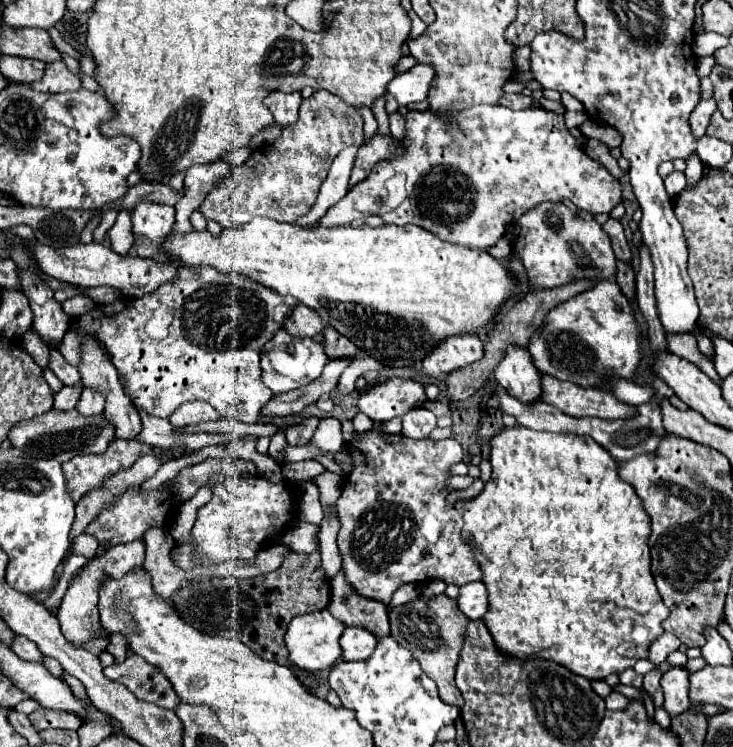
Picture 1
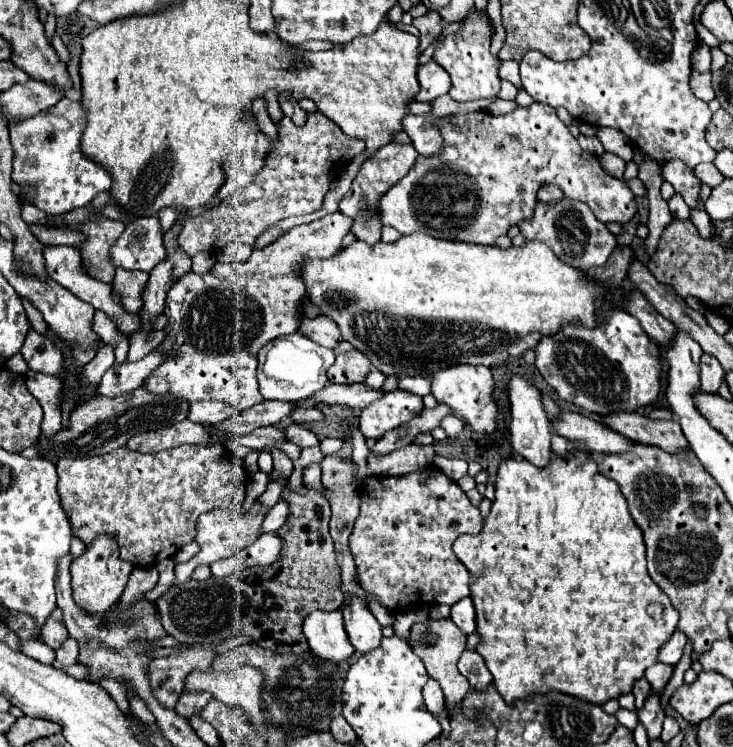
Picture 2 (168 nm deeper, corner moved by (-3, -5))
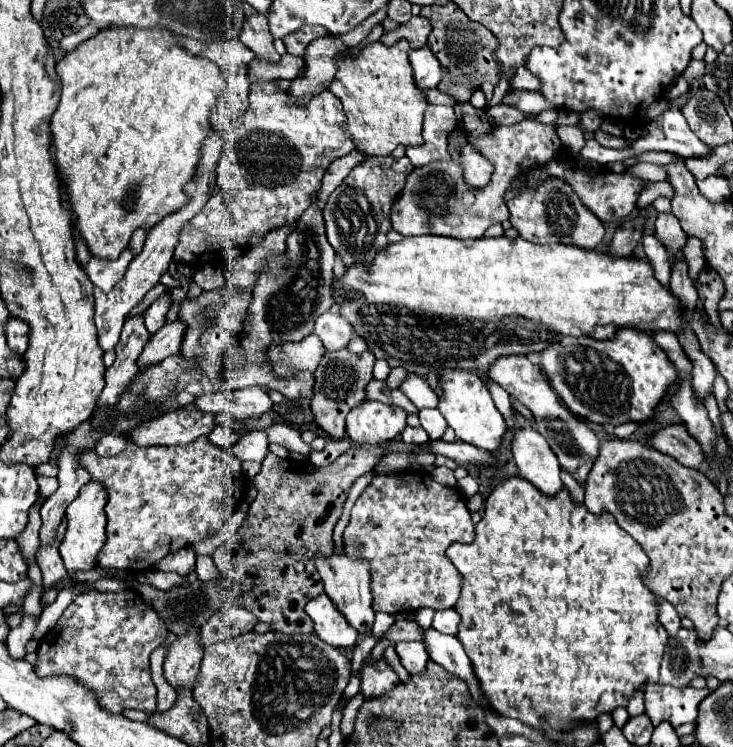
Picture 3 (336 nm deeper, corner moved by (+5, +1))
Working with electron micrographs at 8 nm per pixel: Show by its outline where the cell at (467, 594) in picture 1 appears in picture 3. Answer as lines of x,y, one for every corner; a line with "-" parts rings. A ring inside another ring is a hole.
445,609
445,611
437,611
433,617
433,629
447,633
447,635
455,635
457,633
457,611
455,609

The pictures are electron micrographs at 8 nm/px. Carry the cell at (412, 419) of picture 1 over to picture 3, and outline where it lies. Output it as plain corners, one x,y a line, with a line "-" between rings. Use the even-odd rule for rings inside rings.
405,427
403,433
401,433
401,441
407,443
407,445
423,445
429,441
427,433
421,429
421,427

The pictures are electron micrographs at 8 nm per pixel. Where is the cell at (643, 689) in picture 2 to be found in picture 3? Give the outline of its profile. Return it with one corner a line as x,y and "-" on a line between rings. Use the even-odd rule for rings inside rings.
643,691
635,693
633,701
629,701
629,705
627,705
627,711
629,711
631,717
637,717
637,715
643,713

